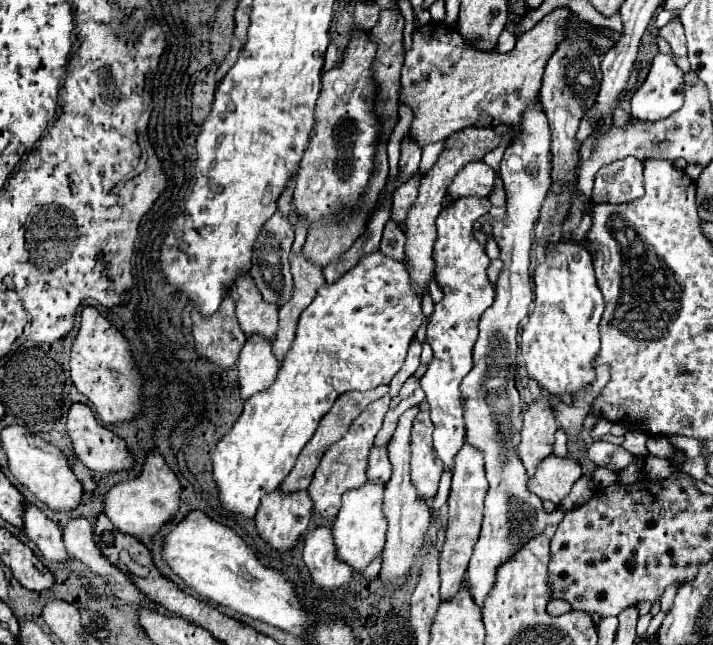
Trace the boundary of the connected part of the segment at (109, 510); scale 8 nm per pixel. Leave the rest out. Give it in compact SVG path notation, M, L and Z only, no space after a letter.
M149 450L145 452L141 474L137 478L111 486L103 494L103 506L105 506L105 514L109 516L109 520L117 530L123 530L125 534L131 534L147 542L165 522L169 522L177 514L179 492L181 492L181 484L177 476L171 472L171 468L167 466L167 462L163 460L163 456L155 450Z

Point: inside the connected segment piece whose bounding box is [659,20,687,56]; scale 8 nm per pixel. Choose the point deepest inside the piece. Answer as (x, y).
(673, 32)

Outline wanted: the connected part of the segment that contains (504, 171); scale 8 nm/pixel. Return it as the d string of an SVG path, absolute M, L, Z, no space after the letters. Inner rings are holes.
M541 104L527 108L521 128L521 138L513 142L515 146L507 146L499 168L507 192L507 218L491 220L495 242L501 250L499 258L503 260L503 270L495 284L495 302L479 320L479 338L473 348L473 368L461 384L465 398L465 436L469 444L485 454L485 470L489 482L481 536L467 566L467 584L473 602L477 602L479 608L483 608L487 594L495 586L495 574L499 566L507 562L515 552L519 552L529 538L541 536L547 524L559 524L565 514L559 508L553 514L545 512L541 500L527 490L527 474L519 462L519 454L515 454L515 446L519 446L519 430L523 428L521 398L515 388L517 326L527 316L527 308L533 302L533 288L529 278L533 224L539 216L541 202L551 188L551 134Z

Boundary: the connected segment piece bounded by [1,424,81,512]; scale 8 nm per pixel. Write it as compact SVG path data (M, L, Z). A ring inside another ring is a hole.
M9 424L1 430L1 446L7 454L9 472L29 492L33 492L37 496L37 500L47 504L51 510L69 512L81 502L81 484L75 478L75 474L71 472L67 458L59 448L55 448L53 444L45 442L43 438L31 434L27 428L23 428L19 424Z

